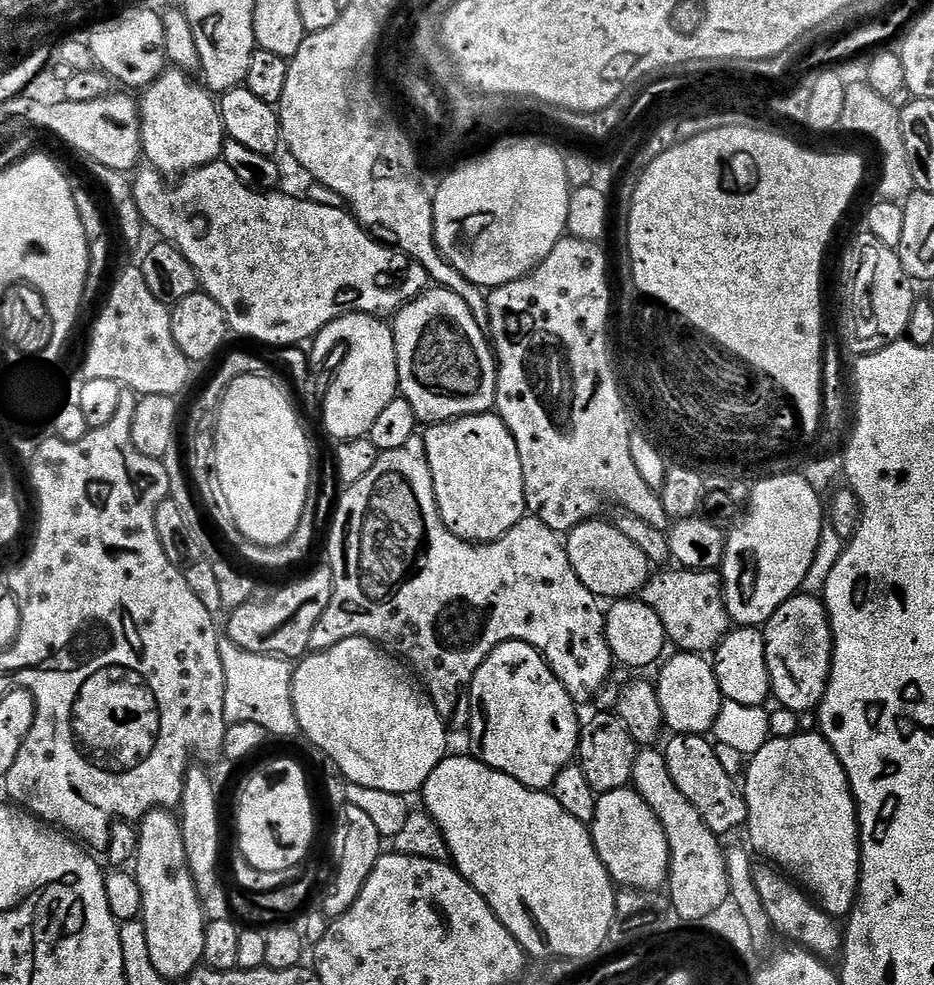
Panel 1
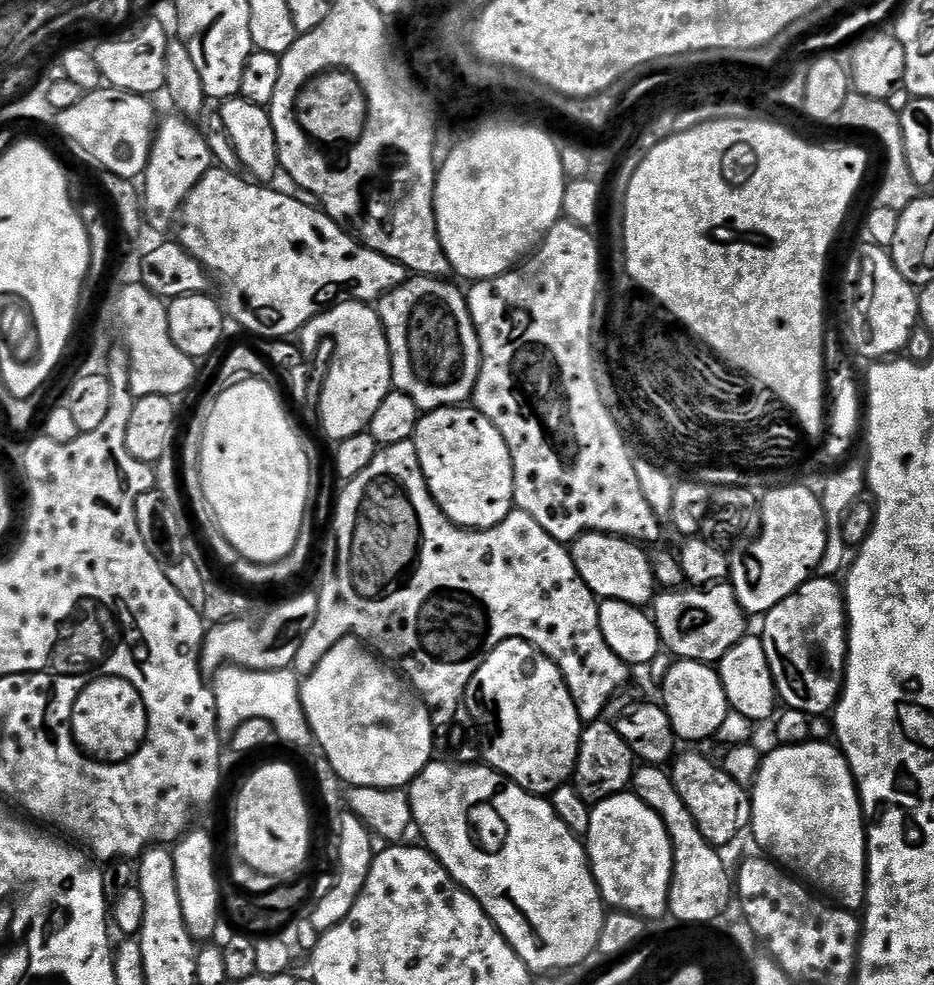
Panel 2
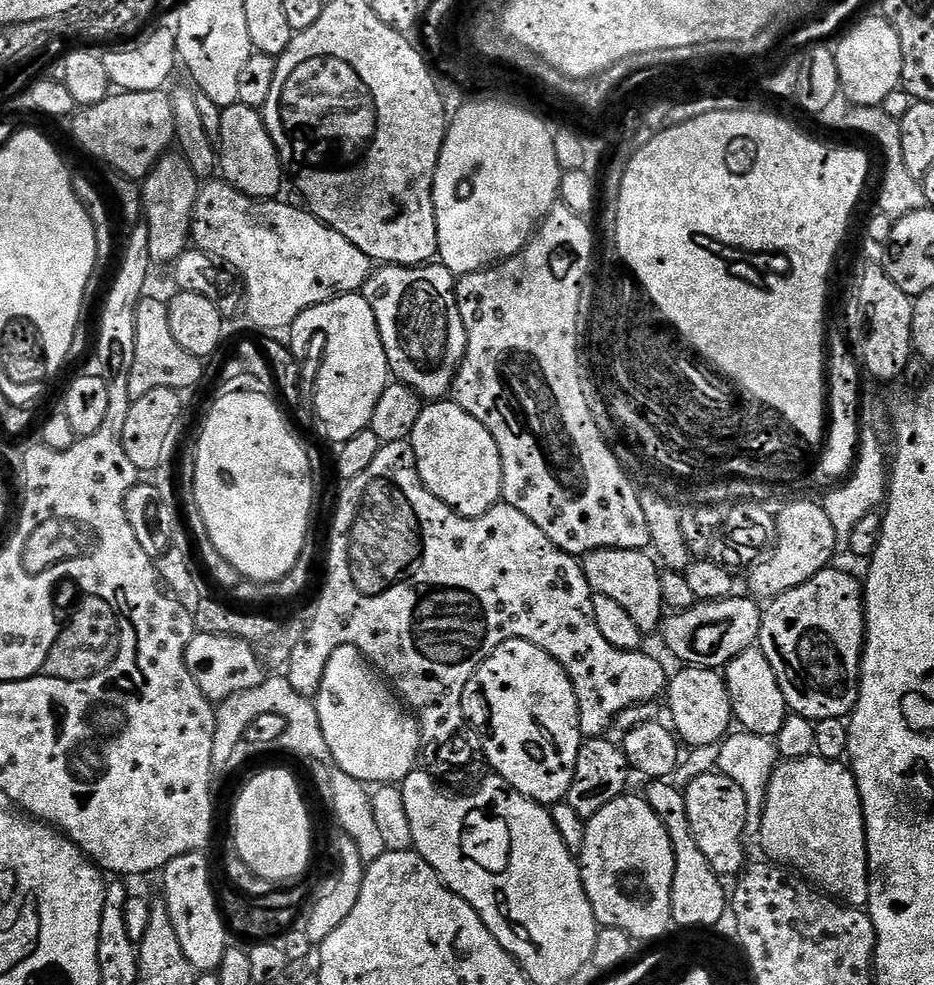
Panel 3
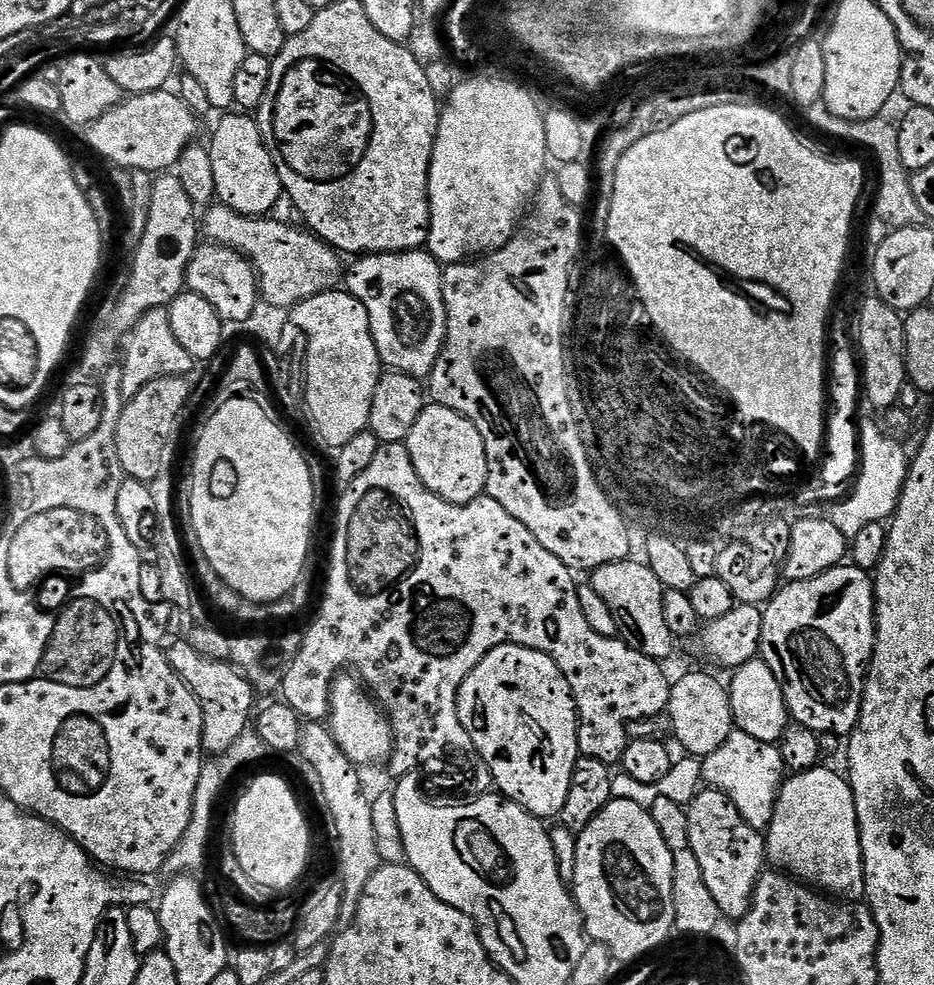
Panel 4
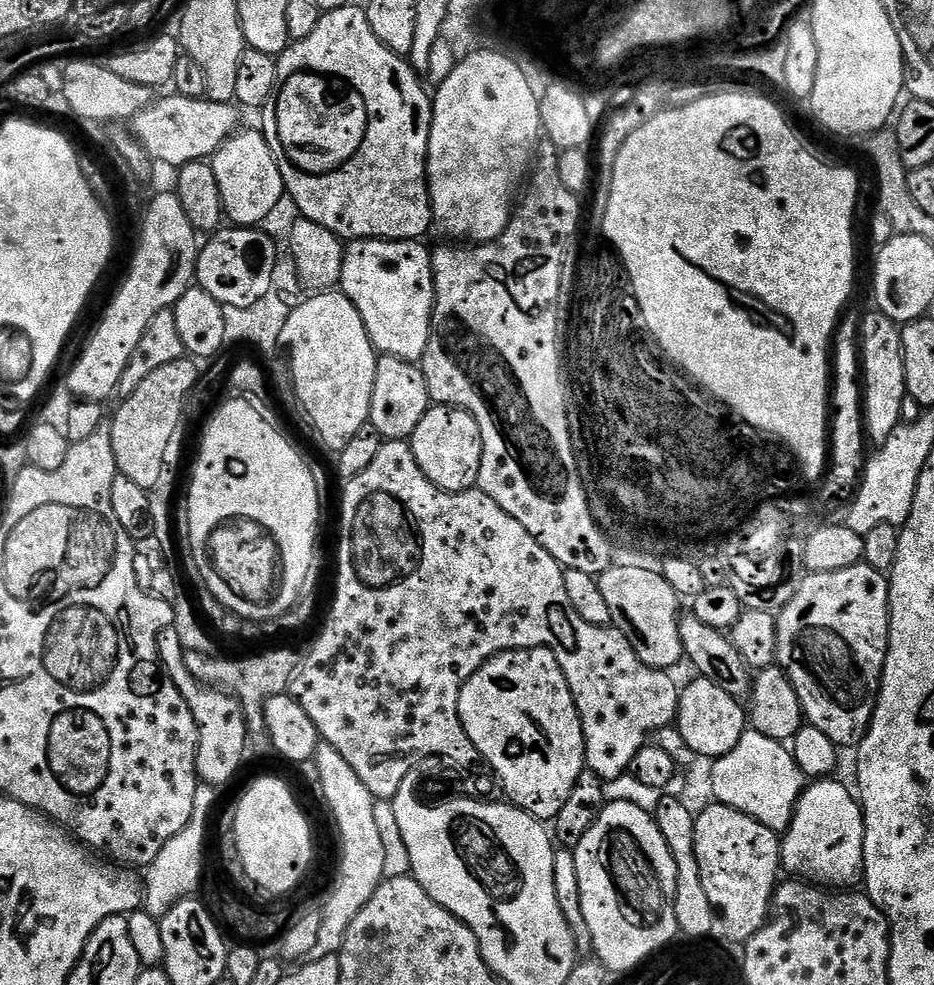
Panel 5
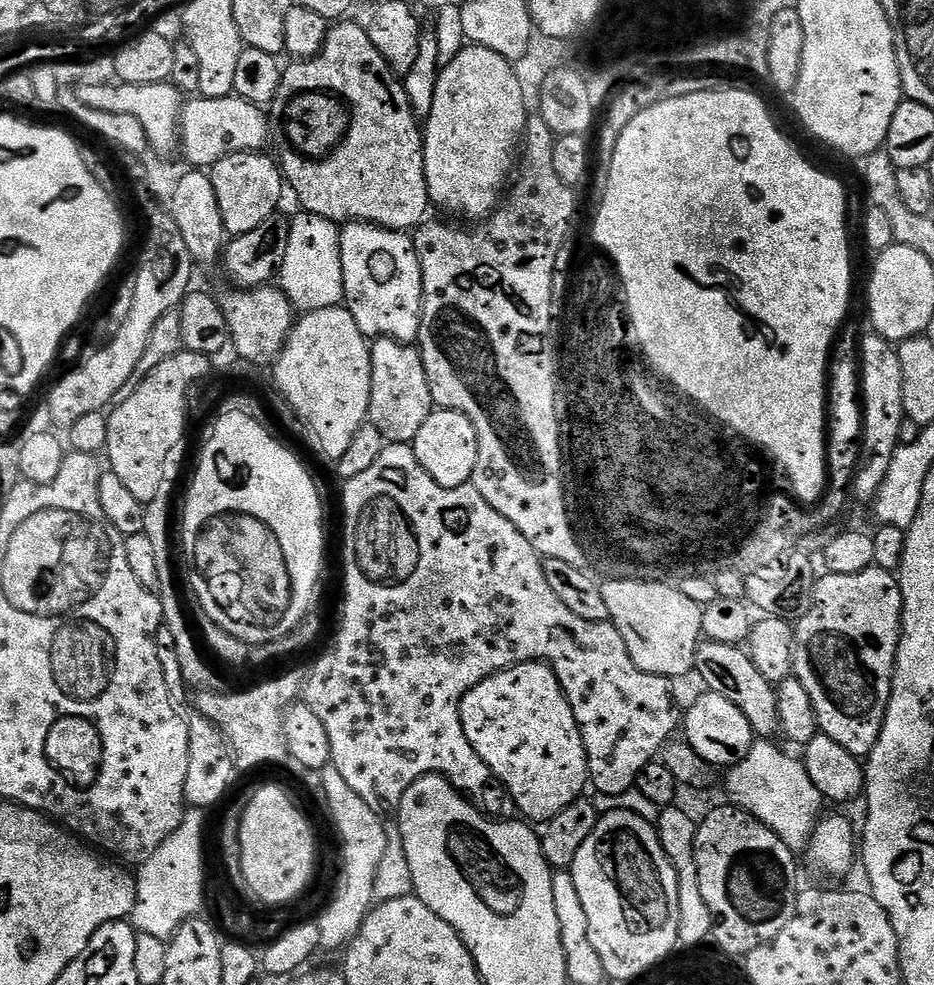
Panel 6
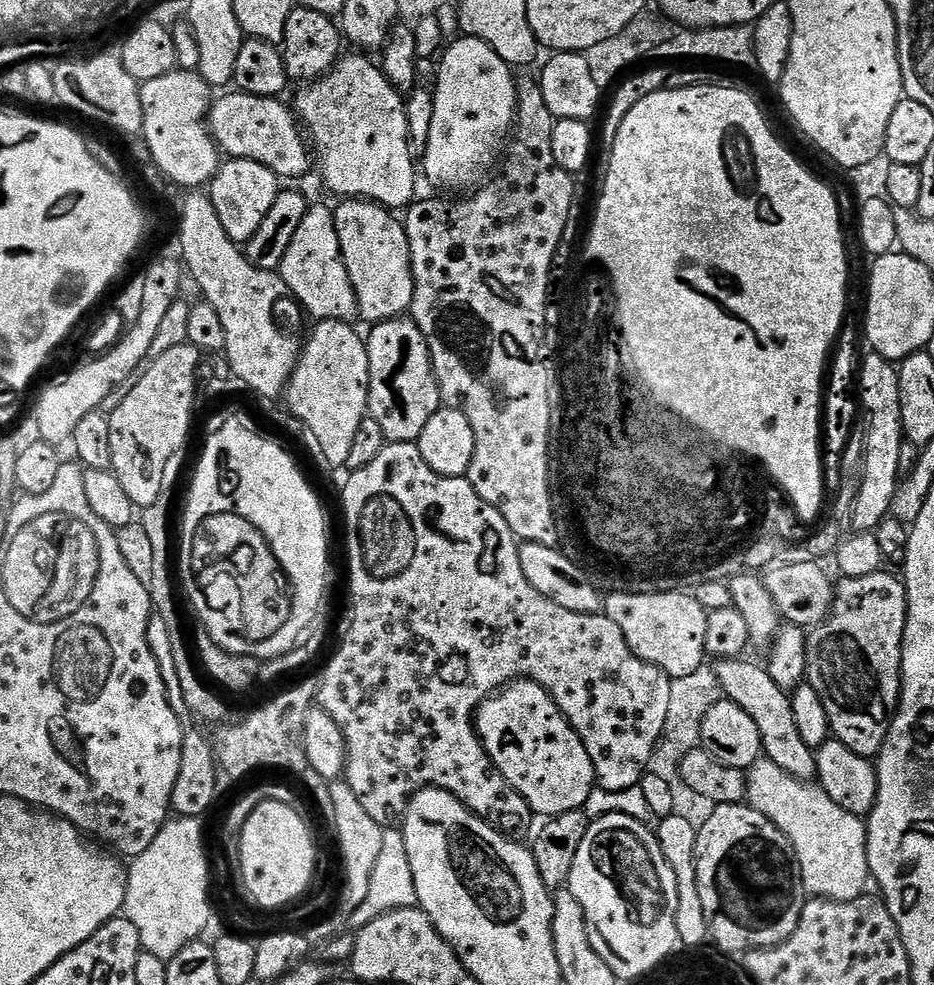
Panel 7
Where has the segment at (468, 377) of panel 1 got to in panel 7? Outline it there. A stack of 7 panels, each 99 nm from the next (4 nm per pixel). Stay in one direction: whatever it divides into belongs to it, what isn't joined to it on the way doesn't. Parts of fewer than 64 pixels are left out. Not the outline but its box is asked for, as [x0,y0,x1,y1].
[332,198,416,322]

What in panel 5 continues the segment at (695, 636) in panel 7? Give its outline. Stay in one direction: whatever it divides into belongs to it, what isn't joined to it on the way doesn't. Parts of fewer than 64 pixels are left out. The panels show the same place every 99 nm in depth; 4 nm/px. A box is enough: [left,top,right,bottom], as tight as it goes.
[598,566,685,670]

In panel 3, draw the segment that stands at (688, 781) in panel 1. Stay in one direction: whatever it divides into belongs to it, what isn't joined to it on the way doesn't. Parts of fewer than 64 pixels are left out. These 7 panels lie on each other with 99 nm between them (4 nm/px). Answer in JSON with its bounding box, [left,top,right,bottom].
[683,770,748,877]

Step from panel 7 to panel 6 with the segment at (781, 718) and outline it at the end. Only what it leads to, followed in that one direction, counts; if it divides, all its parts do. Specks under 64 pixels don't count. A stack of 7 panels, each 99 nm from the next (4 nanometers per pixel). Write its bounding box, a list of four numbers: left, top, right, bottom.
[694,640,780,738]

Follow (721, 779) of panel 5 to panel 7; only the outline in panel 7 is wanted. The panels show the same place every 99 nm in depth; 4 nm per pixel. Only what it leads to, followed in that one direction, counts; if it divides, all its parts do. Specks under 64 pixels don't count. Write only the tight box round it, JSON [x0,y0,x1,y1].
[747,758,870,902]

